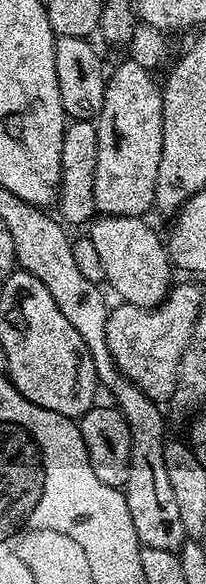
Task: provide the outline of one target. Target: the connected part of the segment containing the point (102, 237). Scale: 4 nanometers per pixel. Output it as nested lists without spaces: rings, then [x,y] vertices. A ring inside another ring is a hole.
[[[109,214],[97,216],[90,223],[90,237],[100,257],[104,282],[109,291],[112,289],[116,294],[124,294],[124,302],[147,310],[155,308],[168,295],[174,285],[174,267],[168,259],[165,239],[156,235],[148,220]]]

